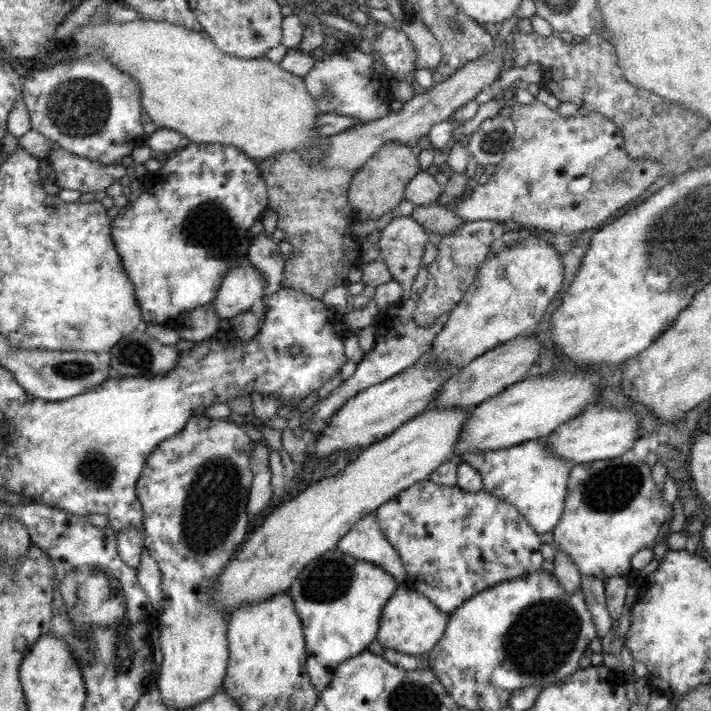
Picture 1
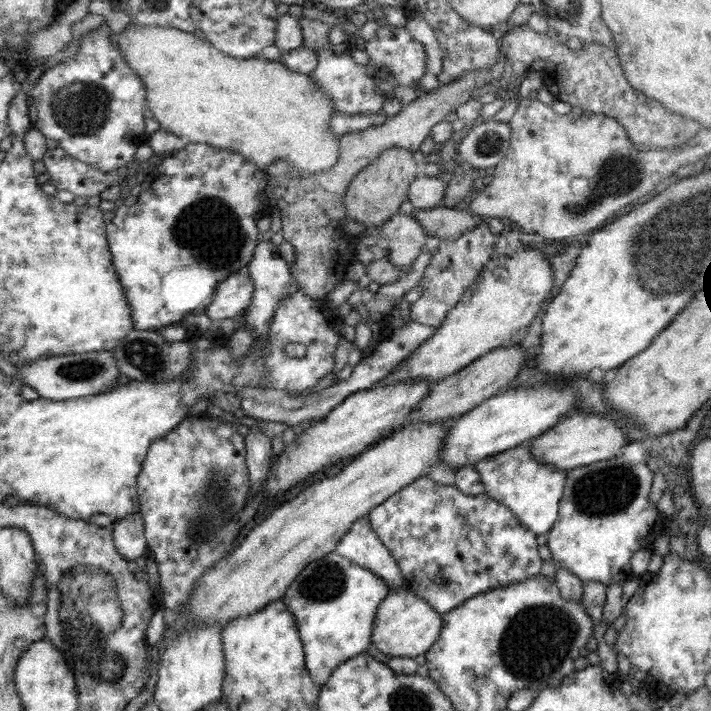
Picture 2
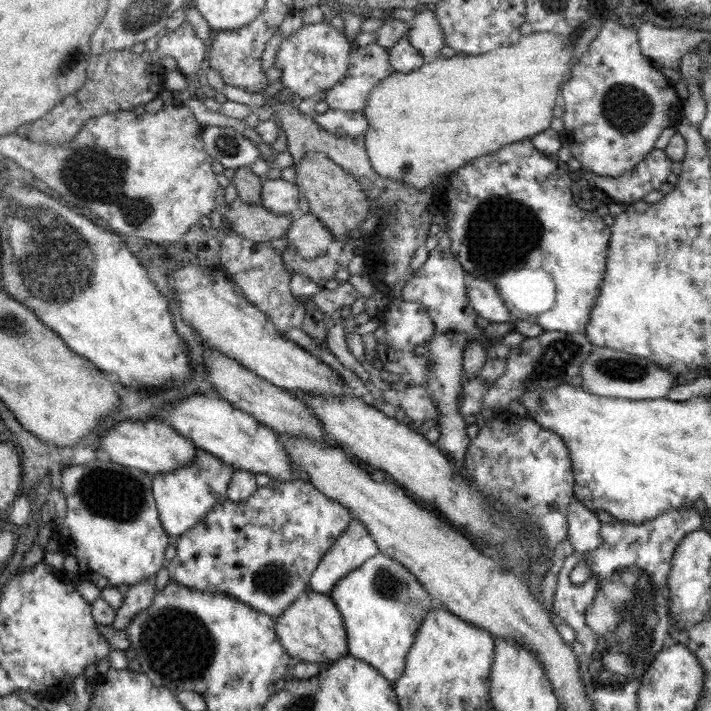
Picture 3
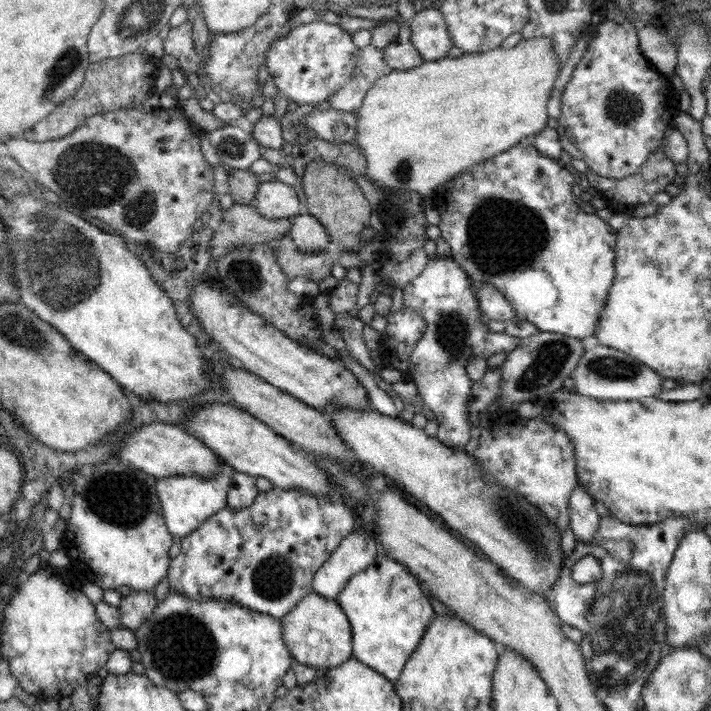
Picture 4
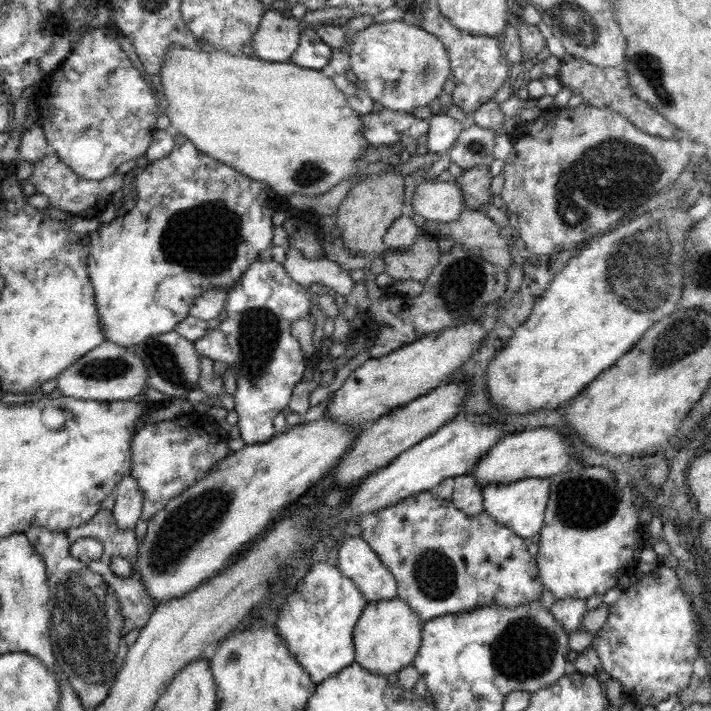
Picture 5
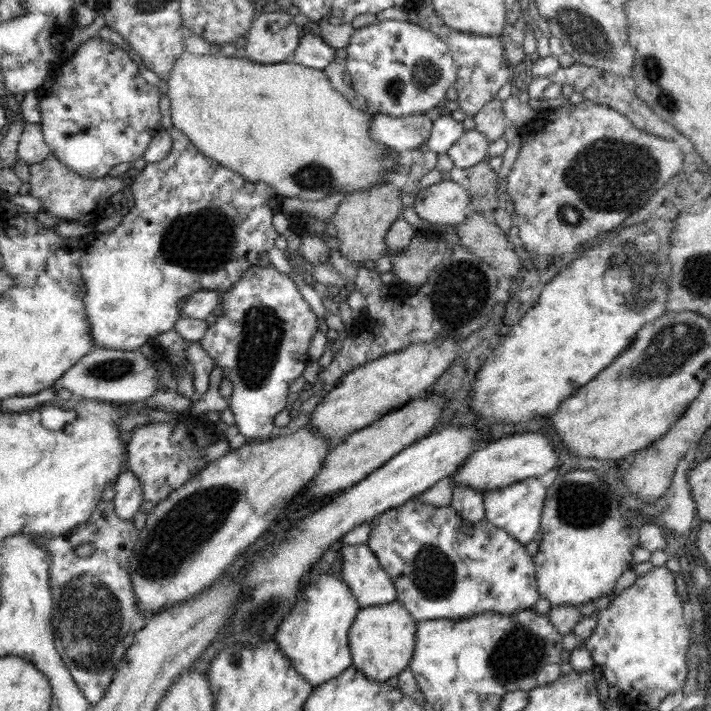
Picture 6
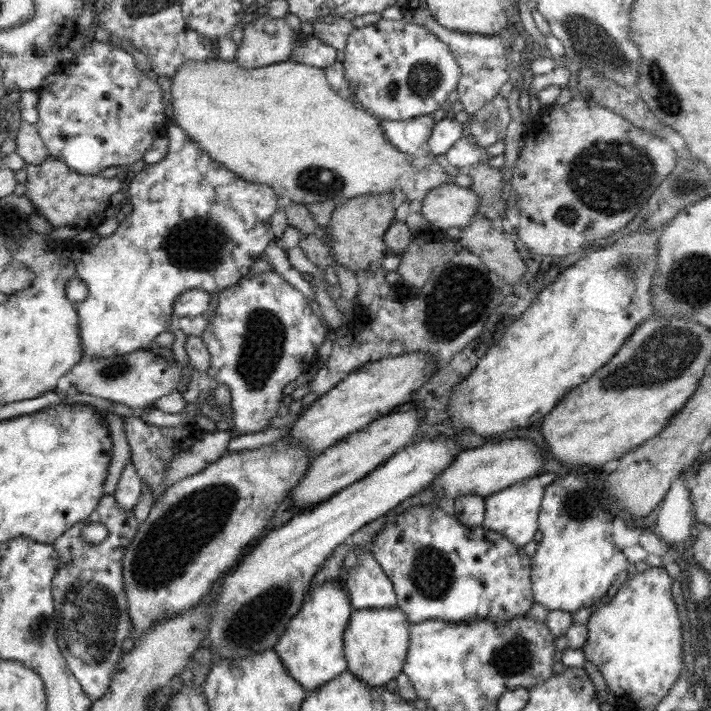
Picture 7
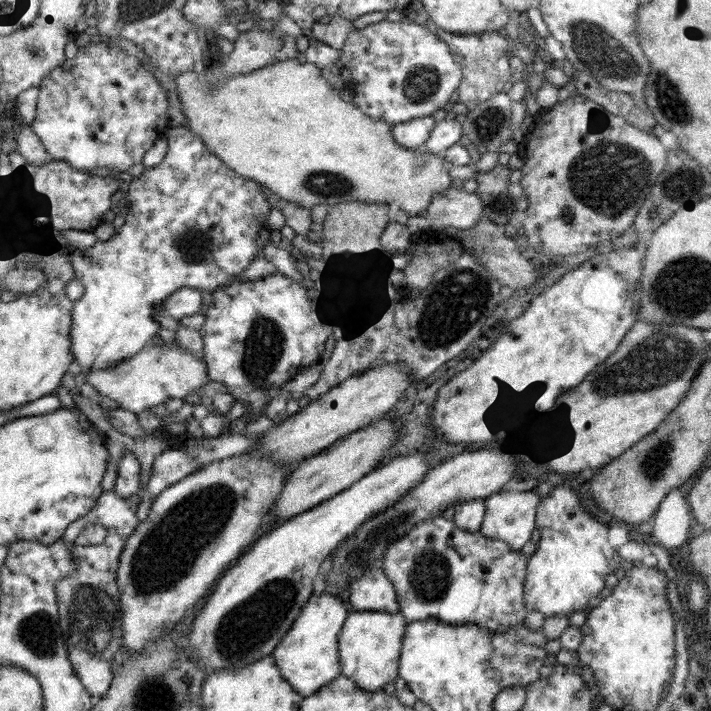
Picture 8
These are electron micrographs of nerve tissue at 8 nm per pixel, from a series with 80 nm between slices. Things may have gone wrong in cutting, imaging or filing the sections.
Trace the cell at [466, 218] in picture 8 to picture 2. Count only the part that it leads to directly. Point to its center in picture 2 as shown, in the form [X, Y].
[427, 192]

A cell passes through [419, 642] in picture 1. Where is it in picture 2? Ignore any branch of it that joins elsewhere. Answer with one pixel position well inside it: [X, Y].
[405, 626]

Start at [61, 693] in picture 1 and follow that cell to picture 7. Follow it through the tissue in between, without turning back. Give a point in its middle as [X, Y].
[8, 700]

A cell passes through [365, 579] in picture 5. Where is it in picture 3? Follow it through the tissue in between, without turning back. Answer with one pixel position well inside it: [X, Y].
[354, 548]

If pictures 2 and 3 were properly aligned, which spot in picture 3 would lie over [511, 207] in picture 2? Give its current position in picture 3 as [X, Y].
[199, 207]

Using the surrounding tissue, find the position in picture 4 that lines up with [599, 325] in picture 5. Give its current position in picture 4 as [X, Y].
[111, 325]

